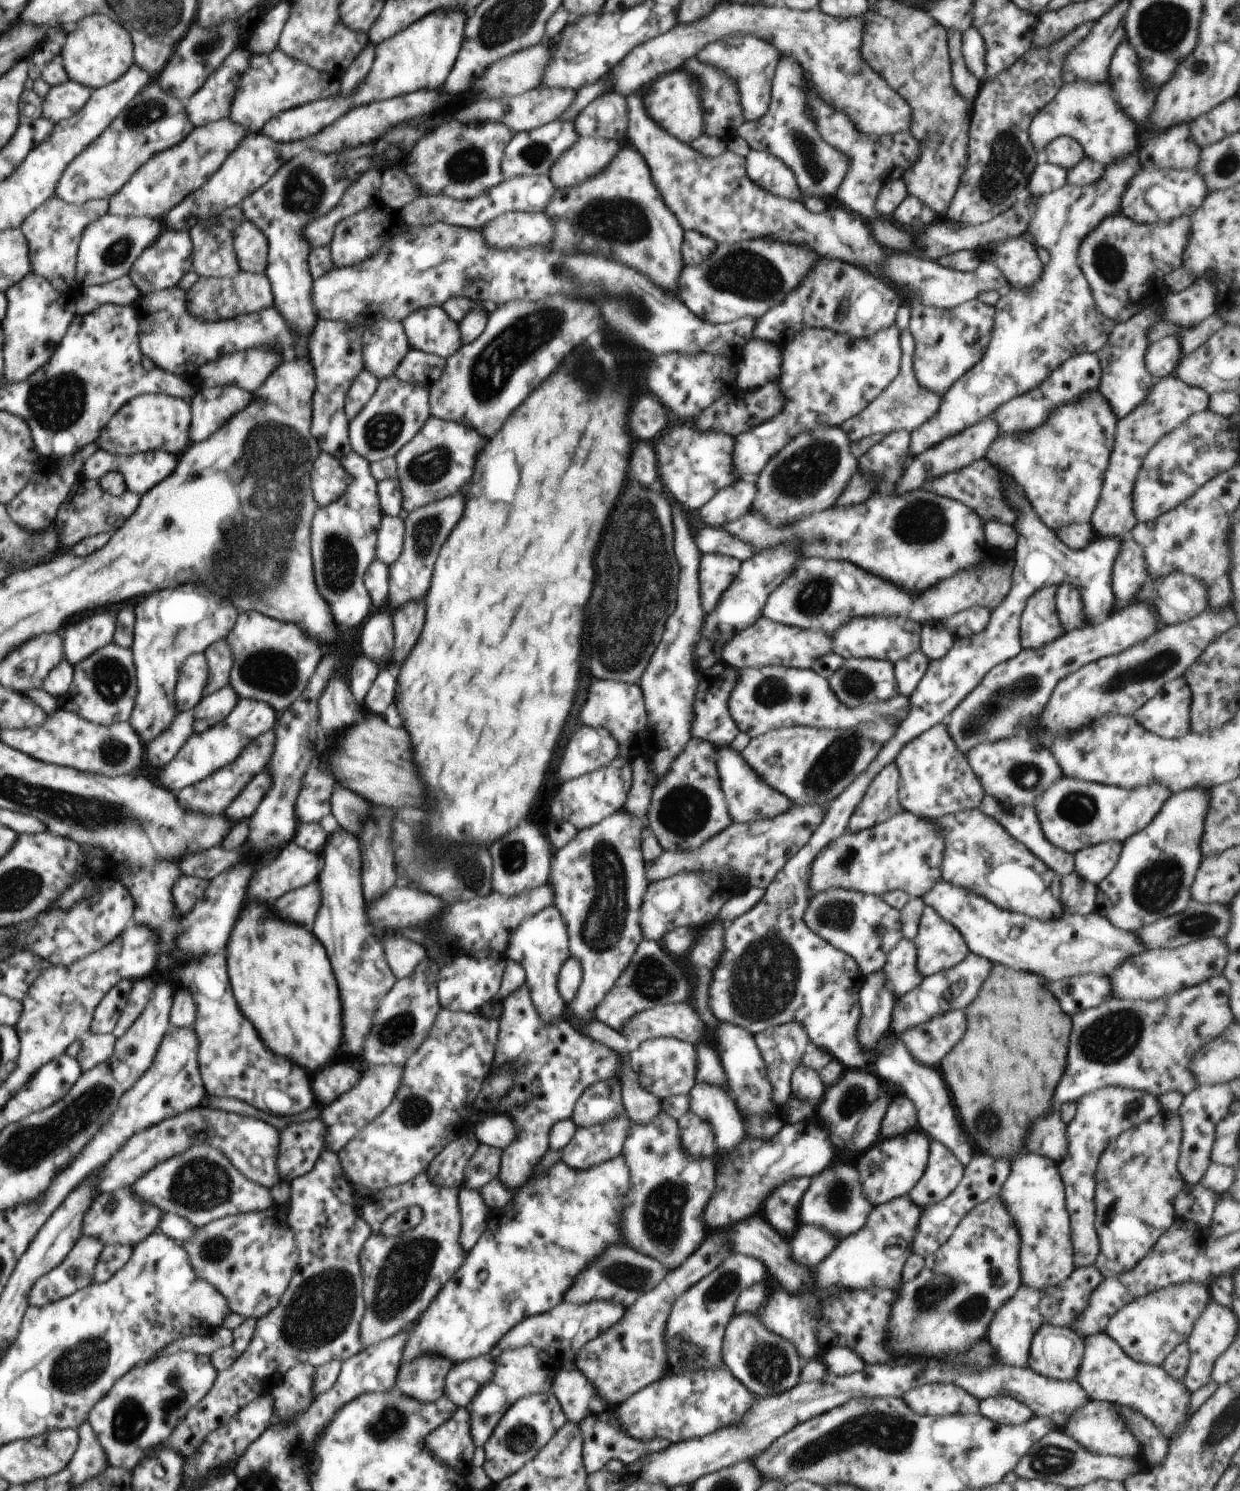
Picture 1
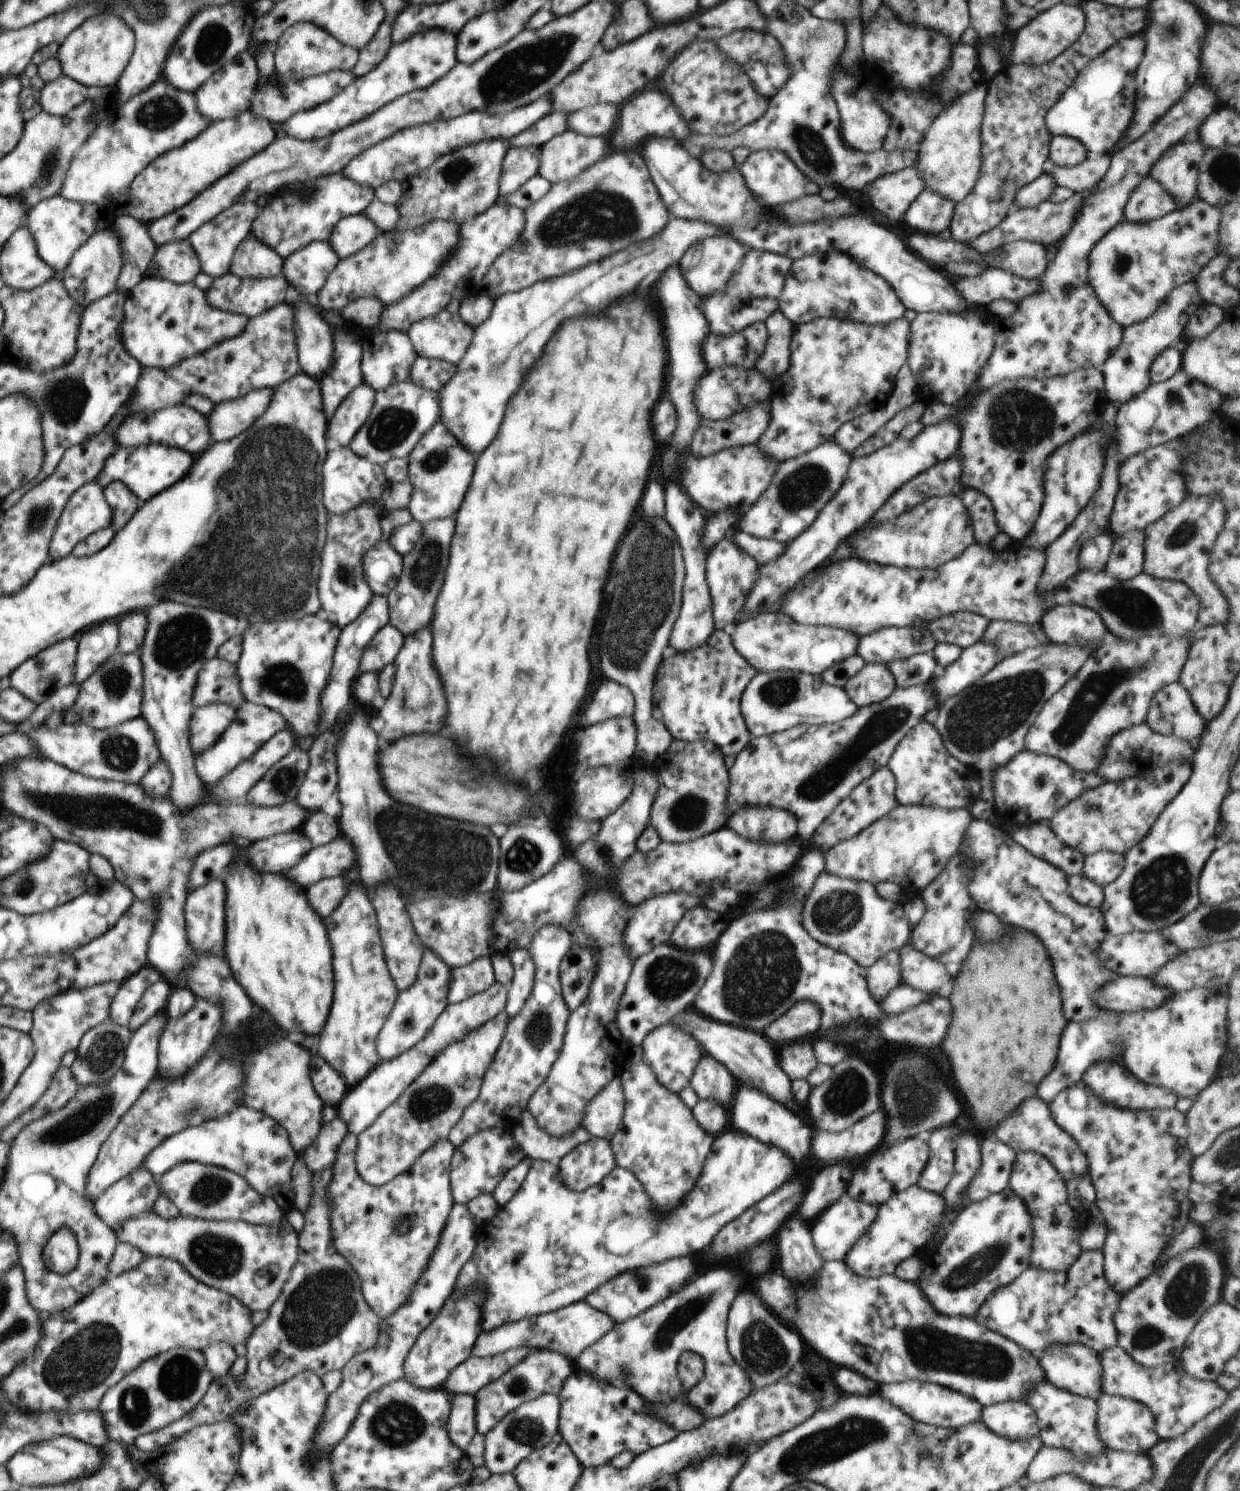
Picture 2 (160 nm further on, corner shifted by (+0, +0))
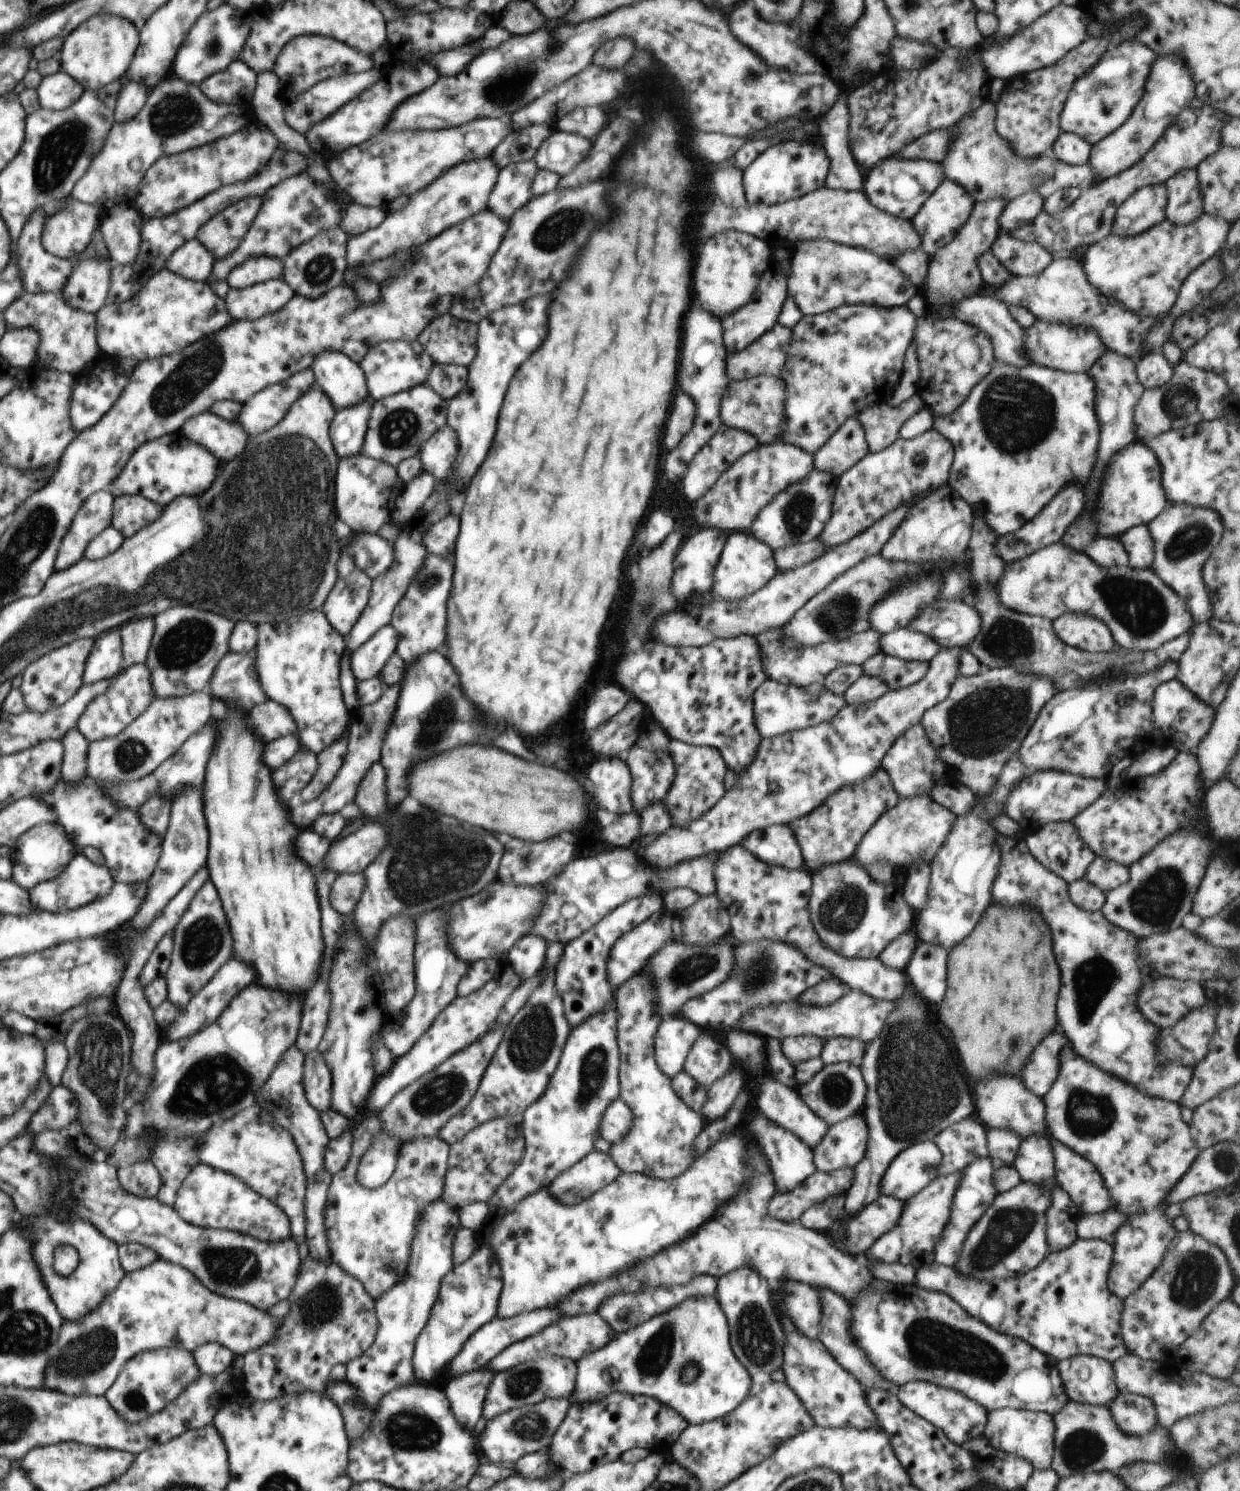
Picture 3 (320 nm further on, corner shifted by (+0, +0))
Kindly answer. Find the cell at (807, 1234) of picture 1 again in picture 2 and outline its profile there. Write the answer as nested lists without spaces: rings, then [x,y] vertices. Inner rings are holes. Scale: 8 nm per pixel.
[[[848,1193],[843,1194],[838,1202],[818,1216],[818,1220],[812,1226],[812,1240],[818,1254],[824,1260],[844,1260],[846,1254],[852,1250],[854,1242],[858,1242],[858,1239],[862,1238],[862,1235],[872,1226],[878,1209],[878,1205],[866,1204],[860,1199],[850,1198]]]

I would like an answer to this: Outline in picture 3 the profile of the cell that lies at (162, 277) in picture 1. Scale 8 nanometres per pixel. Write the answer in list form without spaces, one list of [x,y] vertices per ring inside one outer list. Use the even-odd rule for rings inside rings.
[[[193,239],[174,250],[170,260],[166,260],[164,269],[168,268],[180,278],[206,281],[211,276],[214,264],[214,256],[197,239]]]

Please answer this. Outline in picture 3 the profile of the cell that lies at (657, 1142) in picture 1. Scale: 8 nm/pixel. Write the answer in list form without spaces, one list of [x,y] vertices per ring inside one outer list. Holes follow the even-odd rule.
[[[640,971],[632,976],[625,984],[618,986],[613,994],[618,1006],[618,1049],[620,1050],[620,1067],[619,1067],[619,1098],[626,1102],[630,1112],[632,1112],[632,1128],[622,1140],[610,1146],[610,1152],[607,1154],[614,1160],[620,1171],[626,1173],[641,1173],[646,1176],[656,1177],[659,1179],[678,1178],[684,1170],[688,1170],[696,1160],[696,1150],[693,1150],[694,1139],[706,1128],[707,1121],[704,1117],[688,1108],[680,1096],[672,1088],[672,1080],[666,1077],[658,1067],[655,1060],[654,1052],[654,1034],[662,1022],[662,1016],[658,1016],[656,1008],[656,984],[652,982],[650,974],[644,974]]]

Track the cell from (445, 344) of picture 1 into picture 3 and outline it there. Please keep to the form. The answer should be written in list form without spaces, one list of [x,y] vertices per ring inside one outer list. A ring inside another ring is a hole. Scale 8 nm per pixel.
[[[435,314],[433,320],[420,332],[417,338],[419,344],[426,350],[426,354],[434,363],[444,365],[470,366],[470,362],[476,358],[476,344],[478,325],[454,318],[452,314]]]

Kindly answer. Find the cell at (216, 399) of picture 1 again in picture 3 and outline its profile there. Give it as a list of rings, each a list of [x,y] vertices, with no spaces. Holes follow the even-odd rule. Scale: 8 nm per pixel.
[[[308,367],[284,382],[264,388],[242,404],[238,414],[240,426],[244,426],[250,436],[258,436],[260,432],[270,430],[272,426],[278,425],[290,406],[313,385],[314,372]]]

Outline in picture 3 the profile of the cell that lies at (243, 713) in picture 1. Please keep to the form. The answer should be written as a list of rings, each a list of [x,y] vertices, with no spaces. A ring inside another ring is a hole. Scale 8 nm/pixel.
[[[272,700],[254,706],[246,718],[250,718],[250,726],[264,742],[296,734],[297,724],[292,714]]]

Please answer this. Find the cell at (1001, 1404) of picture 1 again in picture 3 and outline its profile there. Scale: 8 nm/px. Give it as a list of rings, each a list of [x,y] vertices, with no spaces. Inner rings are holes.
[[[1002,1408],[987,1412],[987,1422],[983,1435],[989,1439],[995,1450],[1016,1454],[1026,1458],[1035,1470],[1051,1469],[1054,1453],[1054,1420],[1046,1412],[1023,1409]]]

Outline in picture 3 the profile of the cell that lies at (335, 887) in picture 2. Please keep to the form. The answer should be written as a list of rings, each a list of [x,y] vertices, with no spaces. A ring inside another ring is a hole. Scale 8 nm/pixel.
[[[362,872],[338,876],[338,880],[332,886],[332,896],[330,896],[334,910],[338,910],[340,914],[352,912],[364,892],[364,886],[366,886],[366,878]]]

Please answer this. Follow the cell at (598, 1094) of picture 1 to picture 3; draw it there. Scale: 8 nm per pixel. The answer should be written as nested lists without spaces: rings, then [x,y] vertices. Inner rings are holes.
[[[618,1098],[602,1114],[600,1136],[610,1145],[616,1144],[618,1140],[622,1140],[622,1136],[630,1132],[630,1128],[632,1128],[632,1112],[626,1102]]]

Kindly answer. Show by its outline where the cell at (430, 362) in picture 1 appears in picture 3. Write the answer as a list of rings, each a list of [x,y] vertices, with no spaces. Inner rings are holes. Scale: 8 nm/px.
[[[435,363],[426,376],[426,384],[442,399],[454,398],[468,382],[468,370],[461,365],[444,365]]]

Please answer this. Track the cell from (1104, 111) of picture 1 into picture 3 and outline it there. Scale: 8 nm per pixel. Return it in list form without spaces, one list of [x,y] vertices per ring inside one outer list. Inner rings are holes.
[[[1122,42],[1107,51],[1090,71],[1074,82],[1060,114],[1061,131],[1078,134],[1091,146],[1115,132],[1130,118],[1144,95],[1154,60],[1156,54],[1138,42]]]

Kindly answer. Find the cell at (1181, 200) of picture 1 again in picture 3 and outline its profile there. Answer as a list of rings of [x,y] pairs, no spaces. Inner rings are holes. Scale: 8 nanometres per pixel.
[[[1166,184],[1140,188],[1118,208],[1111,232],[1118,236],[1141,234],[1165,219],[1166,206]]]

